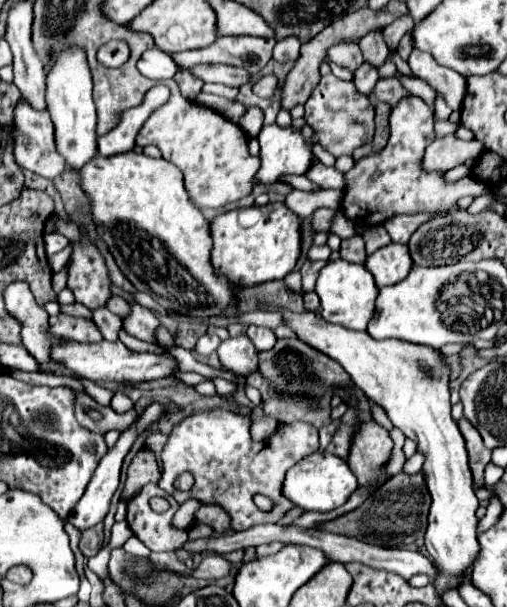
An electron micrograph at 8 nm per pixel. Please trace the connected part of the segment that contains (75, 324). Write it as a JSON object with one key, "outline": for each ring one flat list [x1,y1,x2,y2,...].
{"outline":[[63,313,57,317,49,317,49,333,59,339,73,339,85,343,99,343,103,339,93,321,77,319]]}

